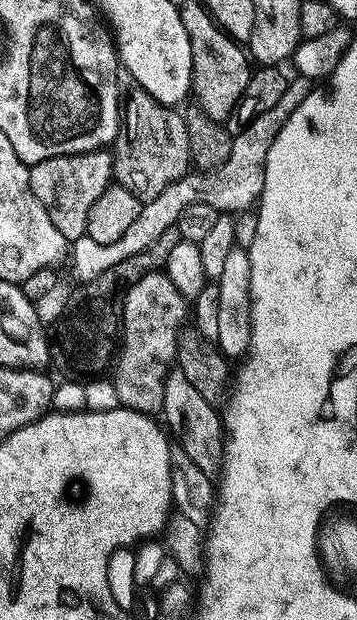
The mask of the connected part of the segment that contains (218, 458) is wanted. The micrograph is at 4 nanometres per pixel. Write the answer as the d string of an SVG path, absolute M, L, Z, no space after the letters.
M174 368L165 381L160 416L165 417L164 424L167 426L172 440L176 444L177 441L181 444L181 449L185 452L182 453L184 460L195 463L195 467L199 471L208 475L217 475L222 472L227 440L222 414L210 403L207 403L198 391L195 391L195 387L191 385L190 380L183 375L183 371L179 368Z

